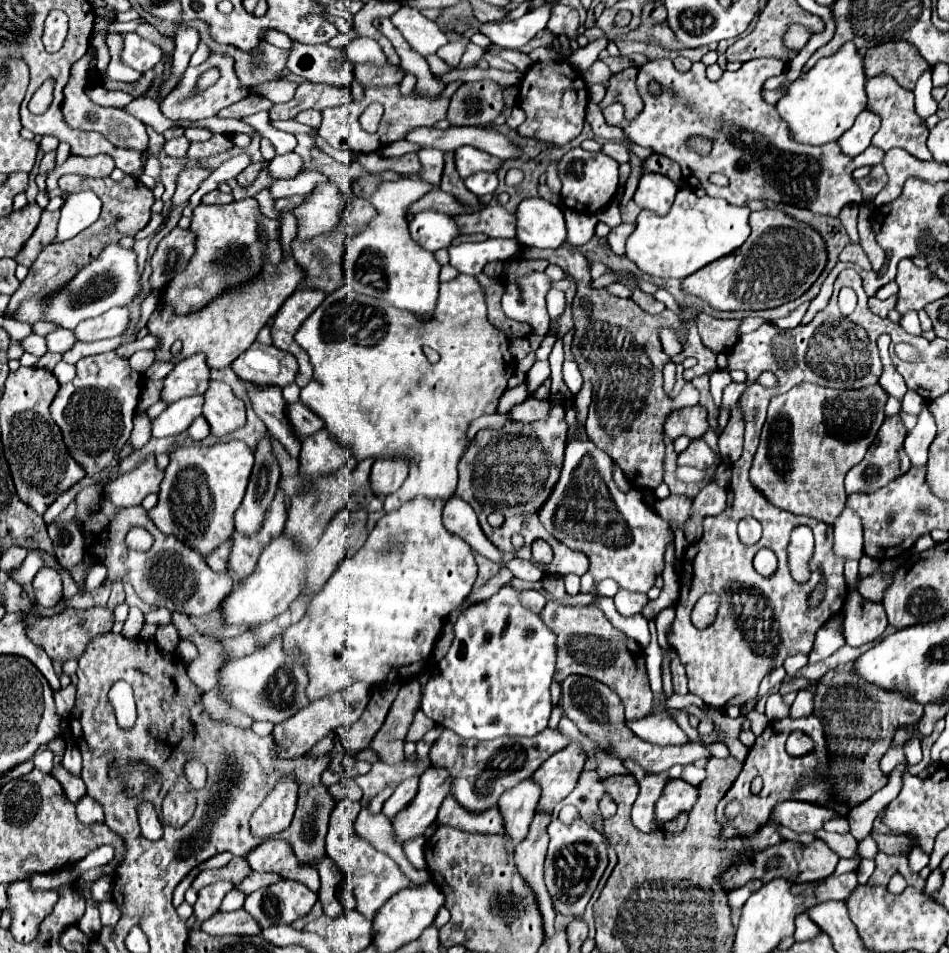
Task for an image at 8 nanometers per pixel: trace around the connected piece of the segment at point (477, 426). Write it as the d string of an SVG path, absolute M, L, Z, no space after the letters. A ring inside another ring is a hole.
M492 413L492 415L480 417L478 421L474 421L474 423L470 425L470 439L472 439L472 437L474 437L474 433L478 433L480 429L484 429L484 427L490 427L490 429L500 429L500 427L504 427L504 423L506 423L506 421L510 421L510 419L512 419L512 415L510 415L510 413L504 413L504 415Z

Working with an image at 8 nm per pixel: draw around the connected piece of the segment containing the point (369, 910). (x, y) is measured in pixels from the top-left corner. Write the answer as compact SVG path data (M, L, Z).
M348 799L336 803L334 841L326 841L326 855L344 871L346 878L352 878L352 885L354 885L352 895L356 899L356 909L364 917L372 919L374 913L378 911L378 907L382 907L394 893L408 887L408 879L402 875L402 871L398 869L398 865L394 865L394 861L390 857L376 851L370 843L366 843L364 839L360 839L356 835L354 819L356 819L358 811L360 811L360 803L354 803Z

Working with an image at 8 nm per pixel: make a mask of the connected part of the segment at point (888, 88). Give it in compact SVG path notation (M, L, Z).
M878 75L874 79L868 79L868 83L866 83L866 95L868 95L866 111L872 111L882 121L878 133L872 139L872 145L878 147L878 149L882 149L882 151L888 151L888 149L894 149L894 147L902 147L908 153L912 153L914 157L930 161L932 157L930 157L930 151L926 147L928 127L926 127L926 121L920 119L918 113L914 111L914 93L902 89L892 77Z

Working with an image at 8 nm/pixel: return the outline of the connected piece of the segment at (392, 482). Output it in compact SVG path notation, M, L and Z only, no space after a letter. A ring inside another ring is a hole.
M378 459L372 465L370 491L382 497L388 493L394 493L404 483L406 475L408 475L406 463L396 459Z

